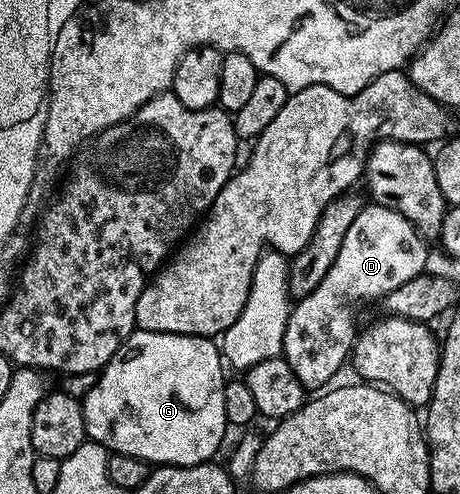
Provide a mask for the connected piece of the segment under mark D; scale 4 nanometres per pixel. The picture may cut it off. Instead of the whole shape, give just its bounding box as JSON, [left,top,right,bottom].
[282,202,428,389]

